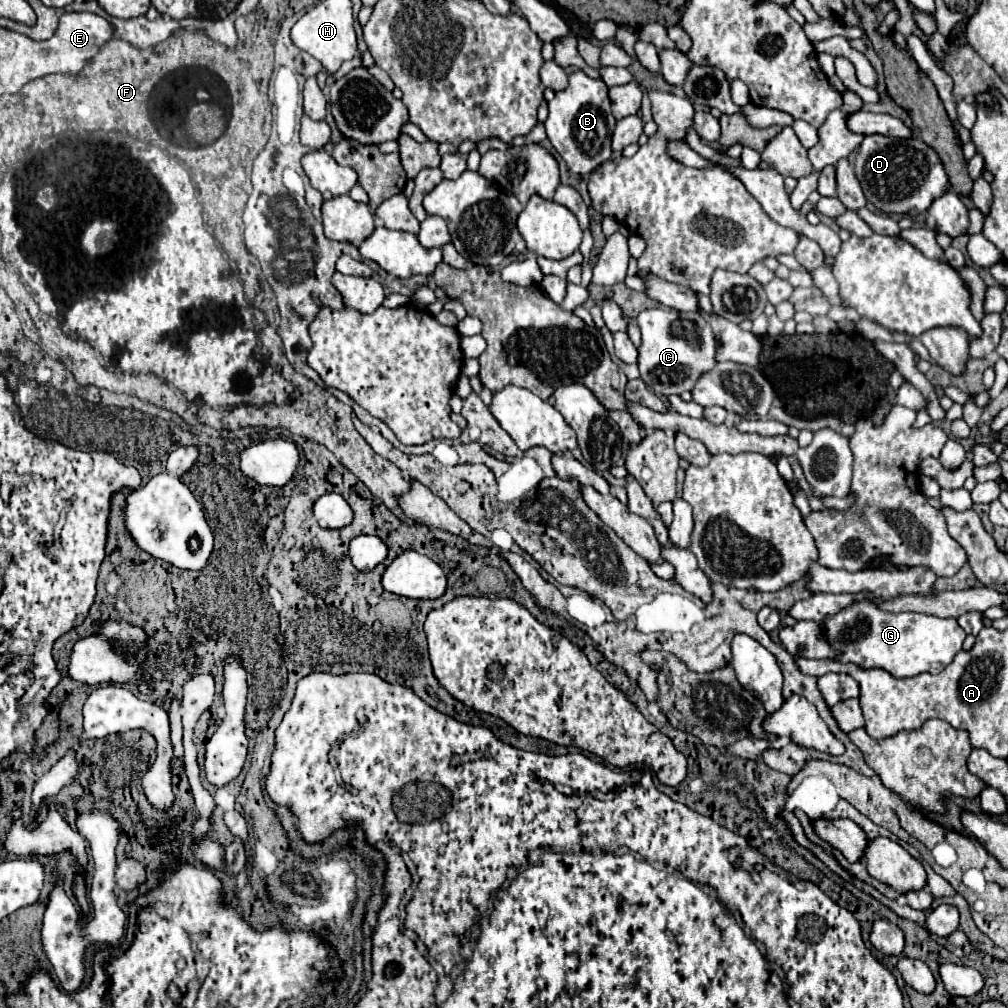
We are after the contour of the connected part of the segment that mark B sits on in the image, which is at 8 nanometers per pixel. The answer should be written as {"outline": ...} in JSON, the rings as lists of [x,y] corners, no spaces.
{"outline":[[[574,71],[570,75],[570,85],[564,93],[556,93],[550,101],[550,115],[546,119],[546,133],[552,147],[562,155],[568,169],[578,175],[592,173],[598,165],[610,159],[612,149],[612,129],[616,127],[616,119],[612,117],[608,87],[602,79],[590,79],[588,75]]]}

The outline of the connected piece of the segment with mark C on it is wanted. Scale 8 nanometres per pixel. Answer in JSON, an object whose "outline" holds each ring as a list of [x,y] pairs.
{"outline":[[[644,309],[638,313],[636,323],[642,333],[642,343],[638,347],[638,371],[640,379],[656,393],[656,395],[680,395],[682,391],[692,391],[700,373],[712,369],[716,355],[716,339],[712,337],[710,325],[698,313],[676,313],[676,309]]]}

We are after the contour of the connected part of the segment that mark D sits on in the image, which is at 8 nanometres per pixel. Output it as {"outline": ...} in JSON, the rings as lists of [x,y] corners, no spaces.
{"outline":[[[866,135],[860,143],[854,171],[866,199],[884,213],[924,213],[932,205],[932,201],[944,195],[948,189],[948,175],[938,153],[932,147],[924,145],[924,141],[920,141],[918,137],[894,139],[884,135]]]}

